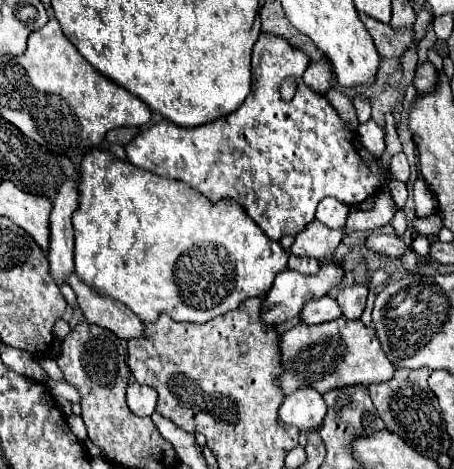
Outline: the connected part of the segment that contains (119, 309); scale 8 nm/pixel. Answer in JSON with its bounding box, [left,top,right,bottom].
[69,274,145,340]

